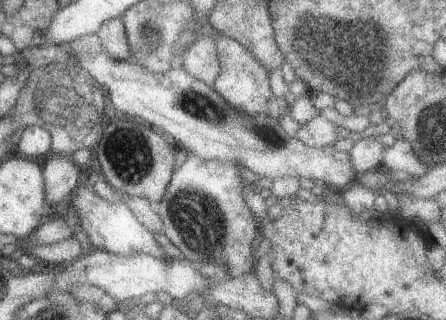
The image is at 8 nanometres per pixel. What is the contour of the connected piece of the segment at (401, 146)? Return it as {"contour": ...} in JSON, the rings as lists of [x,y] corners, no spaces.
{"contour":[[[405,139],[395,140],[391,146],[386,146],[383,150],[385,152],[381,152],[379,167],[388,172],[401,170],[412,179],[416,179],[430,169],[427,164],[423,164],[417,156],[414,156],[411,145]]]}

